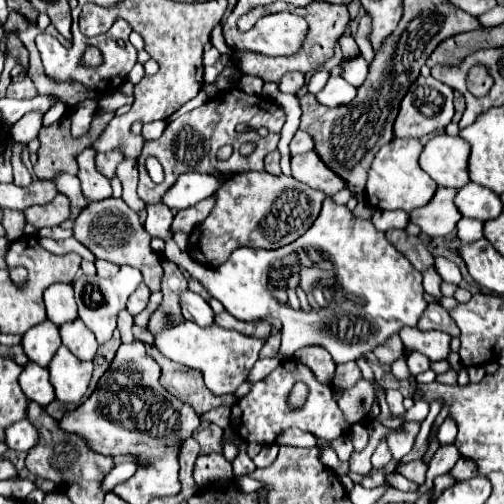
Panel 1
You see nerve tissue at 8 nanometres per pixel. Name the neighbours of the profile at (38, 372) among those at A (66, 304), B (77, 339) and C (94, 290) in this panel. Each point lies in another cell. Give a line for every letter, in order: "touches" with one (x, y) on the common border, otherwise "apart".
A: apart
B: apart
C: apart

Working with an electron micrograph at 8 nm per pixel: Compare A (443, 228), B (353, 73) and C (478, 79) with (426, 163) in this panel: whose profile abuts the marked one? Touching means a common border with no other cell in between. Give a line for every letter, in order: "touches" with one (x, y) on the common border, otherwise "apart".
A: touches (447, 187)
B: apart
C: apart

